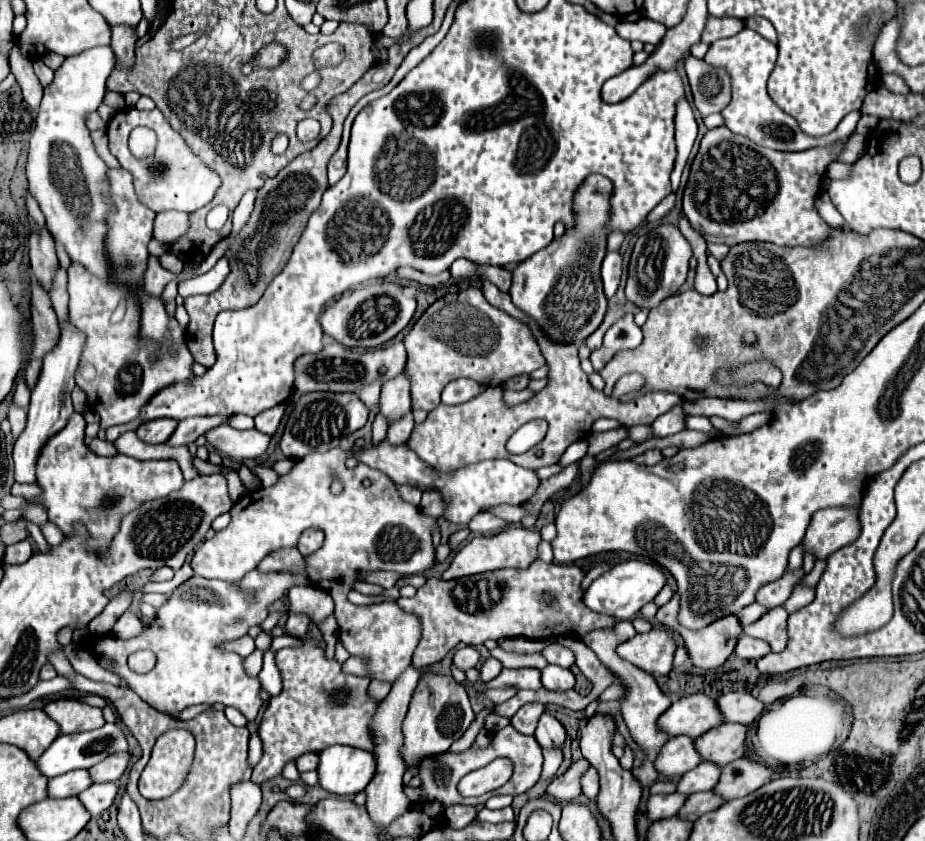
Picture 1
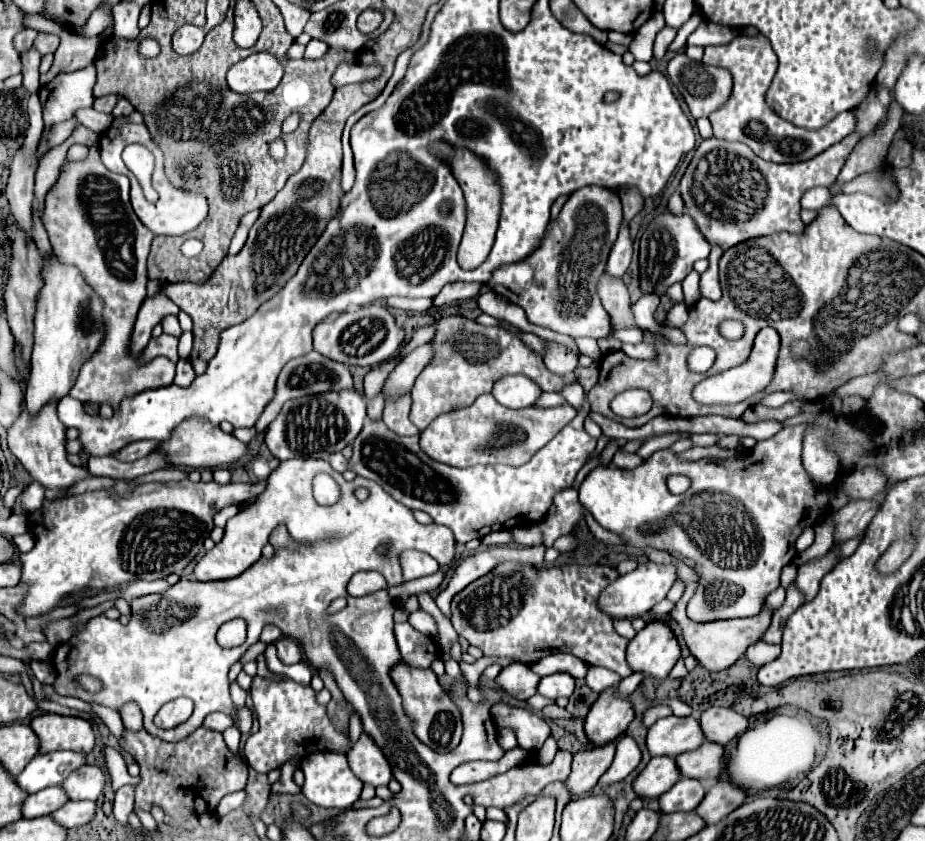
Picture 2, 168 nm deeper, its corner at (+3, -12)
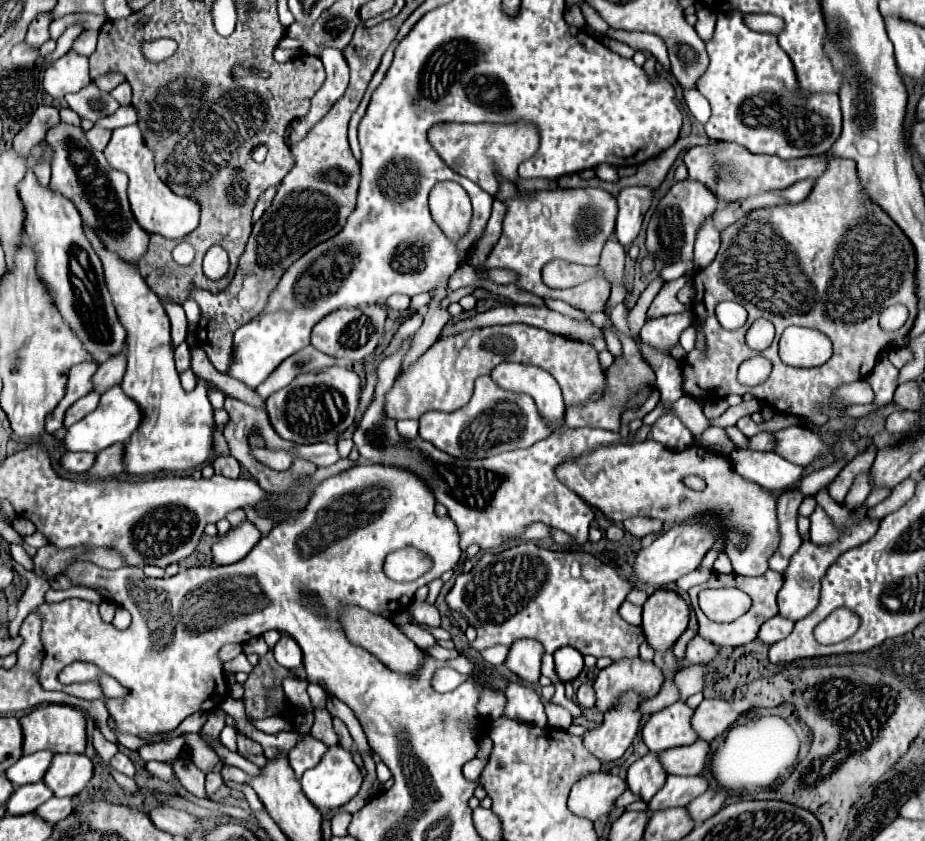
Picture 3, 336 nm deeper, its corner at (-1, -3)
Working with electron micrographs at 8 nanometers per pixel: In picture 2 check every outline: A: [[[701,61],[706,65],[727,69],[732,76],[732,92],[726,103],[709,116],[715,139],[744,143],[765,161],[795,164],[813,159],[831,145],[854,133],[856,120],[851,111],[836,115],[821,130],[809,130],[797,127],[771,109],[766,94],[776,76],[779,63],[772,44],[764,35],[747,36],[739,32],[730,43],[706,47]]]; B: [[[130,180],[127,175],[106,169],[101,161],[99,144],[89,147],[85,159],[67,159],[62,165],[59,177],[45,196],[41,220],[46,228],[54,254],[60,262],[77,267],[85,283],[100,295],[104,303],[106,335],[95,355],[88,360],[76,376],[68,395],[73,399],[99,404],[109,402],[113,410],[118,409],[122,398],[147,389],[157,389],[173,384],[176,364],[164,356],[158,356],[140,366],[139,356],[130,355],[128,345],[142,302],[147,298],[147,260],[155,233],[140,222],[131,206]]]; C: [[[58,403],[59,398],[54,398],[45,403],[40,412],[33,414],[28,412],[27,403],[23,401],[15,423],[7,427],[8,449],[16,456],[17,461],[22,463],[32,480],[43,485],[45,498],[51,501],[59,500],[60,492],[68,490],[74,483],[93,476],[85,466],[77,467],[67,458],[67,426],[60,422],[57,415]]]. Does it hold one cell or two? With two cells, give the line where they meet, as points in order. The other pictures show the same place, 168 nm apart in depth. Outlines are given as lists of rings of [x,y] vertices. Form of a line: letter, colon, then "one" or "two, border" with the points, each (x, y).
A: one
B: one
C: one

